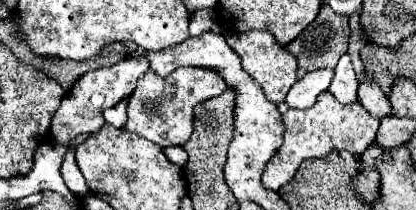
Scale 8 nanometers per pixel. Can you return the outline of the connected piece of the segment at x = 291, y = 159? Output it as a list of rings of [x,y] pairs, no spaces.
[[[326,91],[318,97],[314,107],[304,109],[304,111],[290,109],[284,115],[284,125],[286,125],[284,145],[268,161],[268,165],[262,173],[262,183],[270,191],[278,191],[282,185],[286,185],[298,171],[300,163],[308,157],[324,157],[334,149],[346,149],[346,151],[352,151],[354,155],[360,155],[364,151],[364,147],[374,143],[376,131],[380,127],[380,119],[370,117],[370,113],[358,101],[352,105],[340,105]]]

